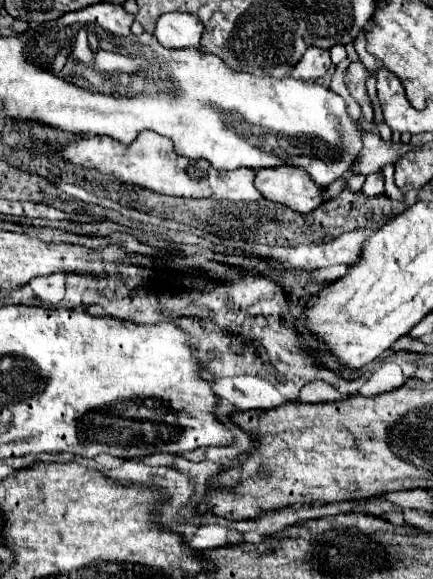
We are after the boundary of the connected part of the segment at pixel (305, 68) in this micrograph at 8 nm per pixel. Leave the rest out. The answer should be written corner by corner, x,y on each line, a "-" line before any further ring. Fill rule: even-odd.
310,46
304,52
302,60
292,68
292,78
304,80
304,82
314,82
318,78
324,78
328,68
330,68
330,54
328,54
328,50

